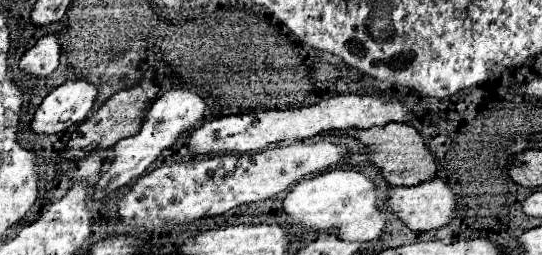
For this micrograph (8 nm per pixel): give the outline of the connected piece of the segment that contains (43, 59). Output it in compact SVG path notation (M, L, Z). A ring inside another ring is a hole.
M50 32L42 36L30 50L24 52L20 60L20 68L32 76L48 76L58 68L58 60L62 54L58 32Z

